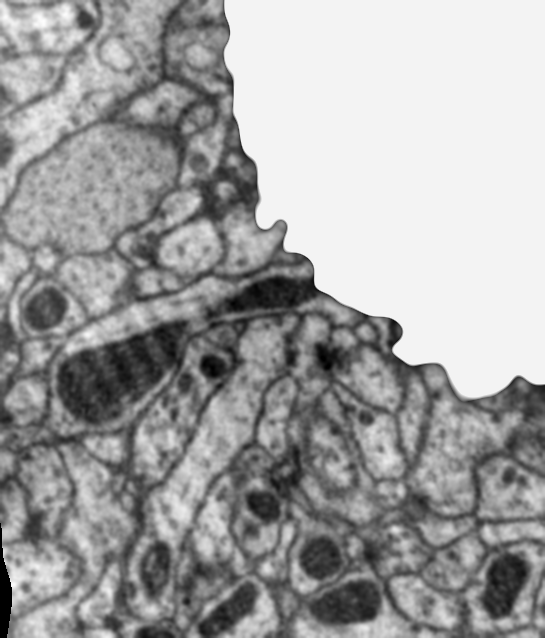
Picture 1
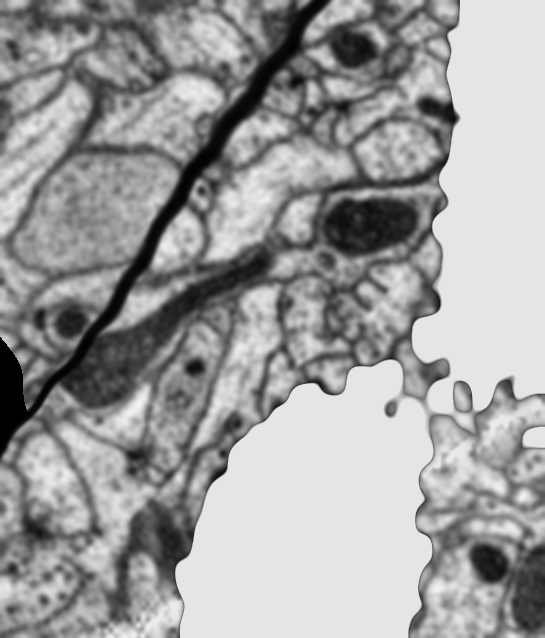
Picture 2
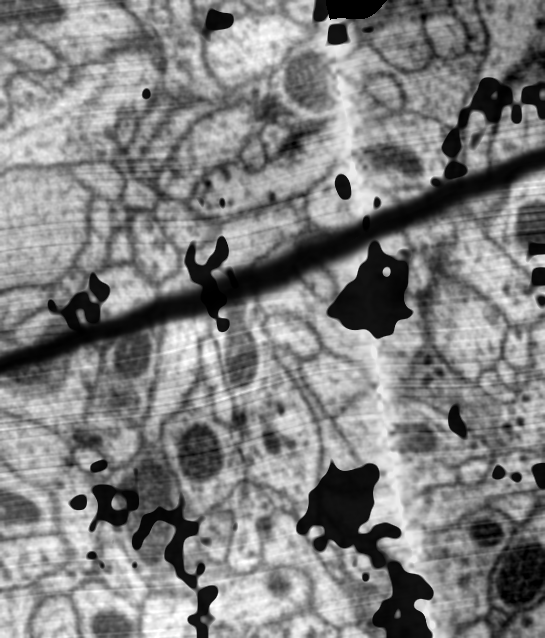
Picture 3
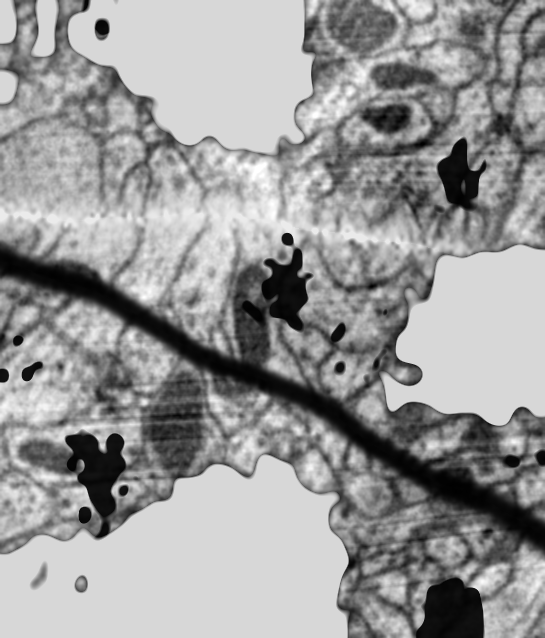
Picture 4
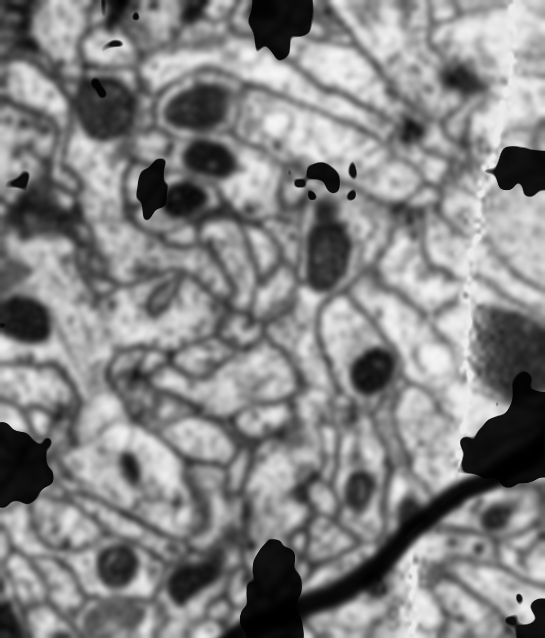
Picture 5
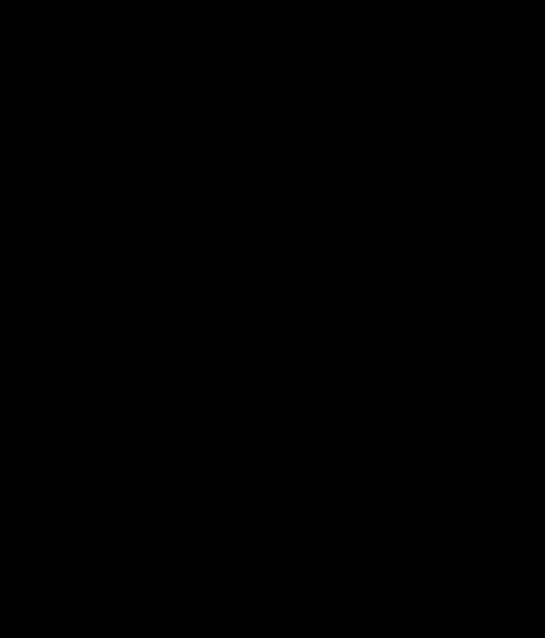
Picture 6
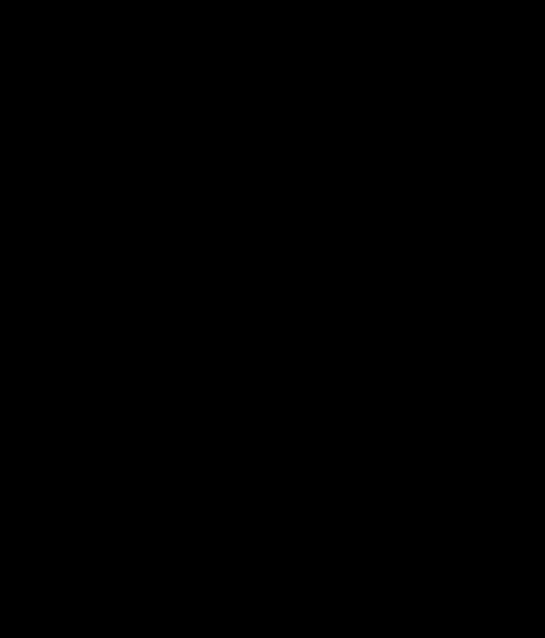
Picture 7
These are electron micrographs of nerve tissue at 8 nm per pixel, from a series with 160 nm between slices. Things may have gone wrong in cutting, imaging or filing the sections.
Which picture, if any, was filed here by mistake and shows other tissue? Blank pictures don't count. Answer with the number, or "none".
none

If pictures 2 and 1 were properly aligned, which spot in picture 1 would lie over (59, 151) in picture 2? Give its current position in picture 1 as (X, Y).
(46, 140)

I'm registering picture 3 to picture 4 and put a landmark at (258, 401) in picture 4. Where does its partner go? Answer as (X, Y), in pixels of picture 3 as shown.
(227, 470)

